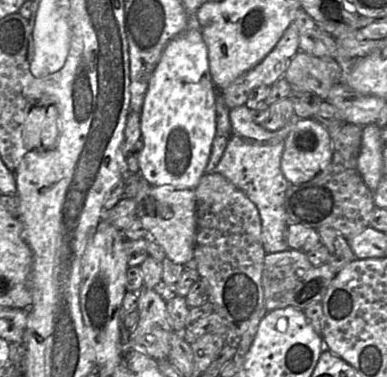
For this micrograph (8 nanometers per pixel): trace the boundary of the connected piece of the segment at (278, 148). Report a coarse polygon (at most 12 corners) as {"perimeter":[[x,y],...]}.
{"perimeter":[[230,110],[214,172],[257,207],[264,251],[289,248],[281,170],[294,120],[277,131]]}

